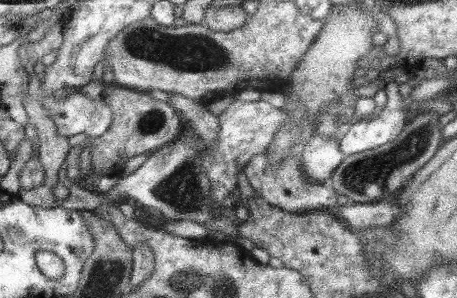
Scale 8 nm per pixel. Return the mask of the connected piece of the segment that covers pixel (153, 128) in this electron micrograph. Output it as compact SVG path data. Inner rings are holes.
M106 85L100 99L112 111L112 122L102 135L85 142L90 148L90 173L81 178L81 187L92 191L97 189L98 177L120 177L128 159L168 144L178 135L183 124L182 118L170 103L156 101L148 93L136 92L118 85Z

